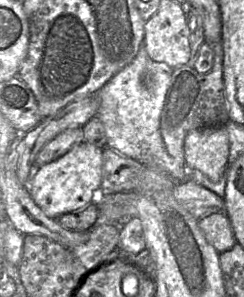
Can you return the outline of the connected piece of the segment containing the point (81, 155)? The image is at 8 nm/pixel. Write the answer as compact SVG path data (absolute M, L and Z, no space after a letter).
M81 142L55 161L36 167L28 183L28 190L34 202L48 217L57 219L95 202L101 193L103 150L104 147Z

